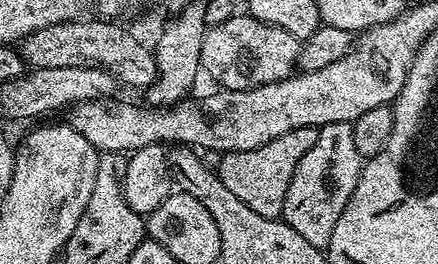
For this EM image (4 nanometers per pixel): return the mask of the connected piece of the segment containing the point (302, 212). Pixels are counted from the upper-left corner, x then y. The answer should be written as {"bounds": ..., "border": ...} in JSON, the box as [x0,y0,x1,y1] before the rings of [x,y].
{"bounds":[282,122,364,248],"border":[[[338,122],[320,126],[313,148],[305,152],[301,164],[297,164],[293,172],[293,180],[289,180],[282,220],[309,244],[326,248],[333,236],[333,228],[337,228],[337,220],[341,220],[341,212],[345,212],[345,204],[349,204],[353,196],[353,188],[357,188],[364,161],[353,141],[351,123]]]}

